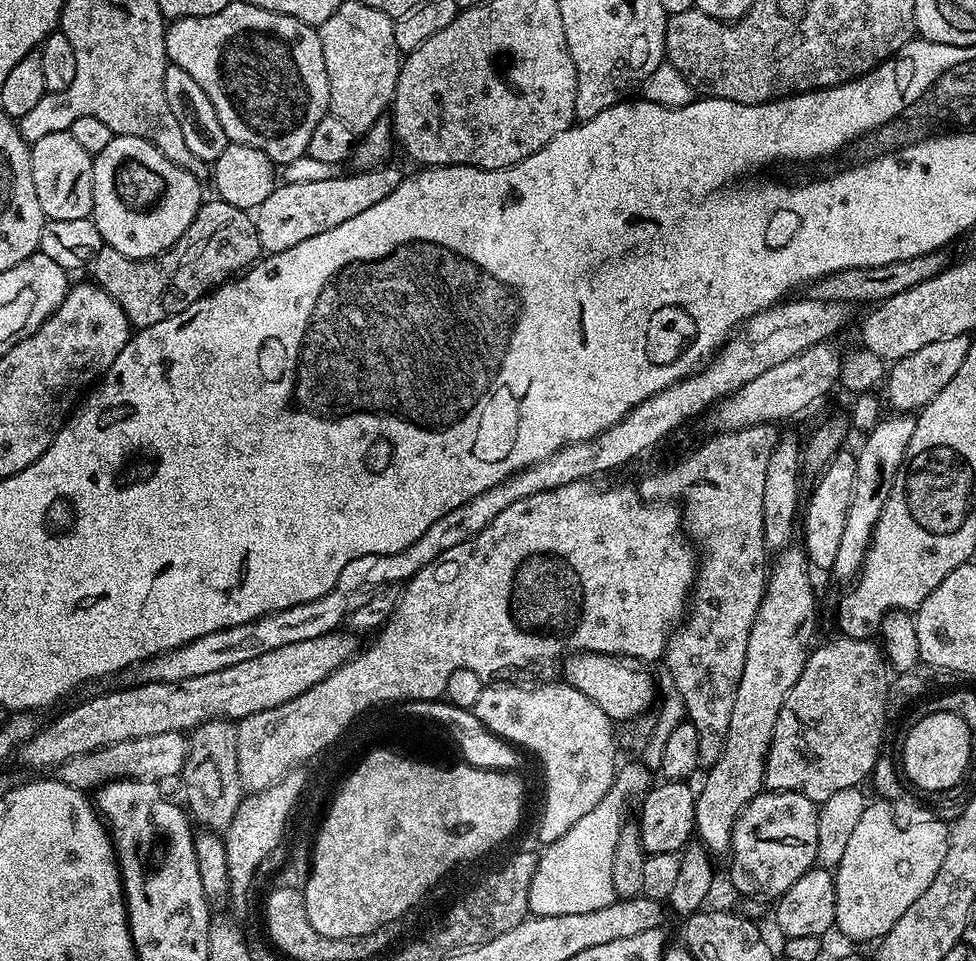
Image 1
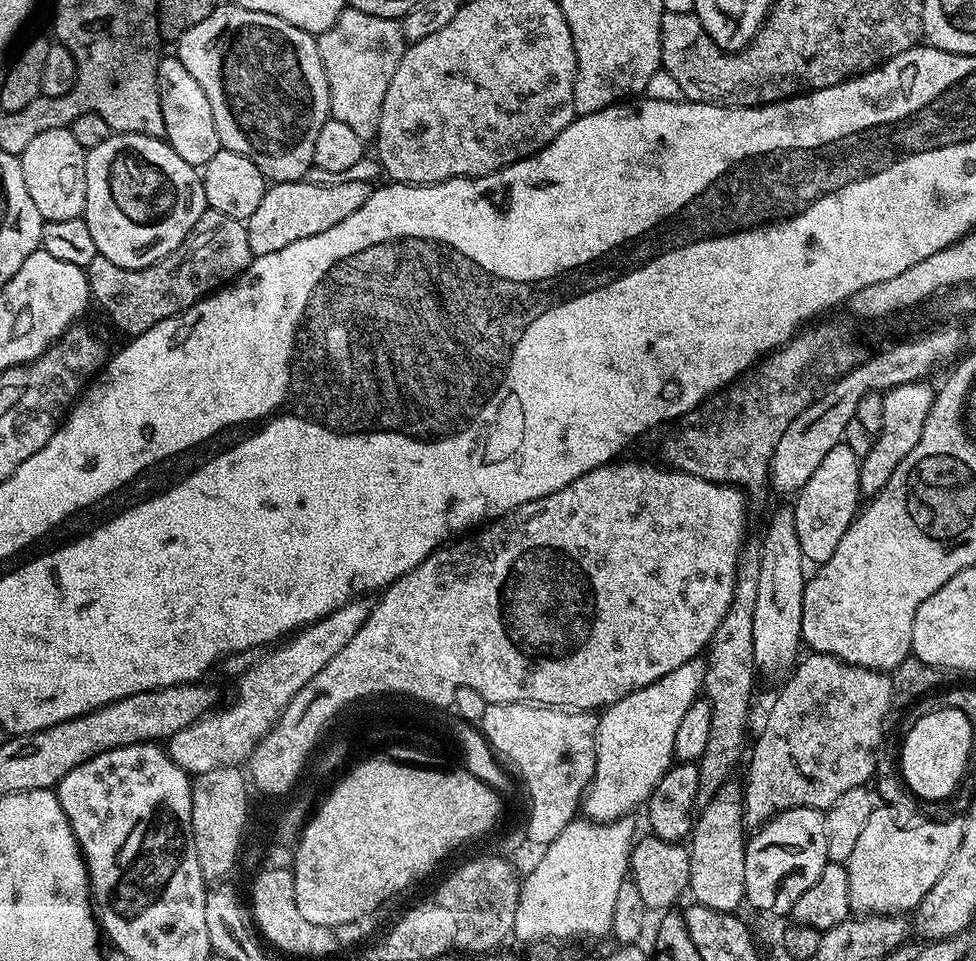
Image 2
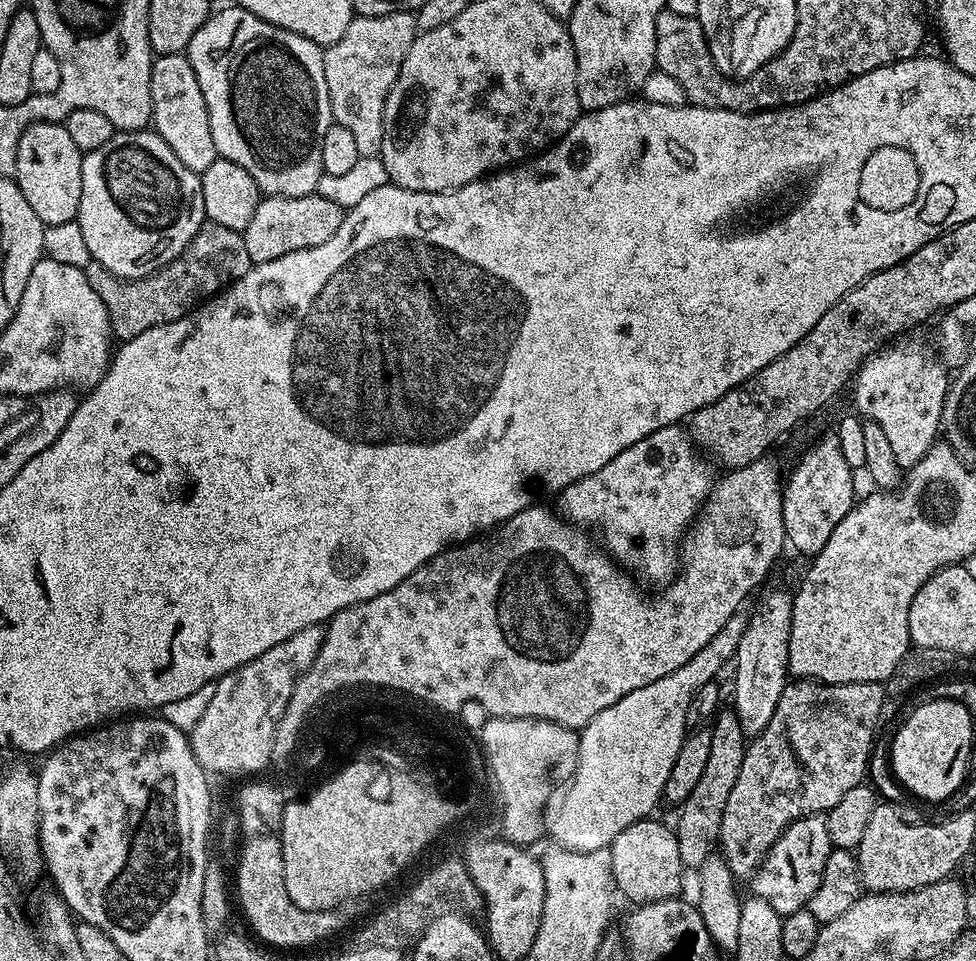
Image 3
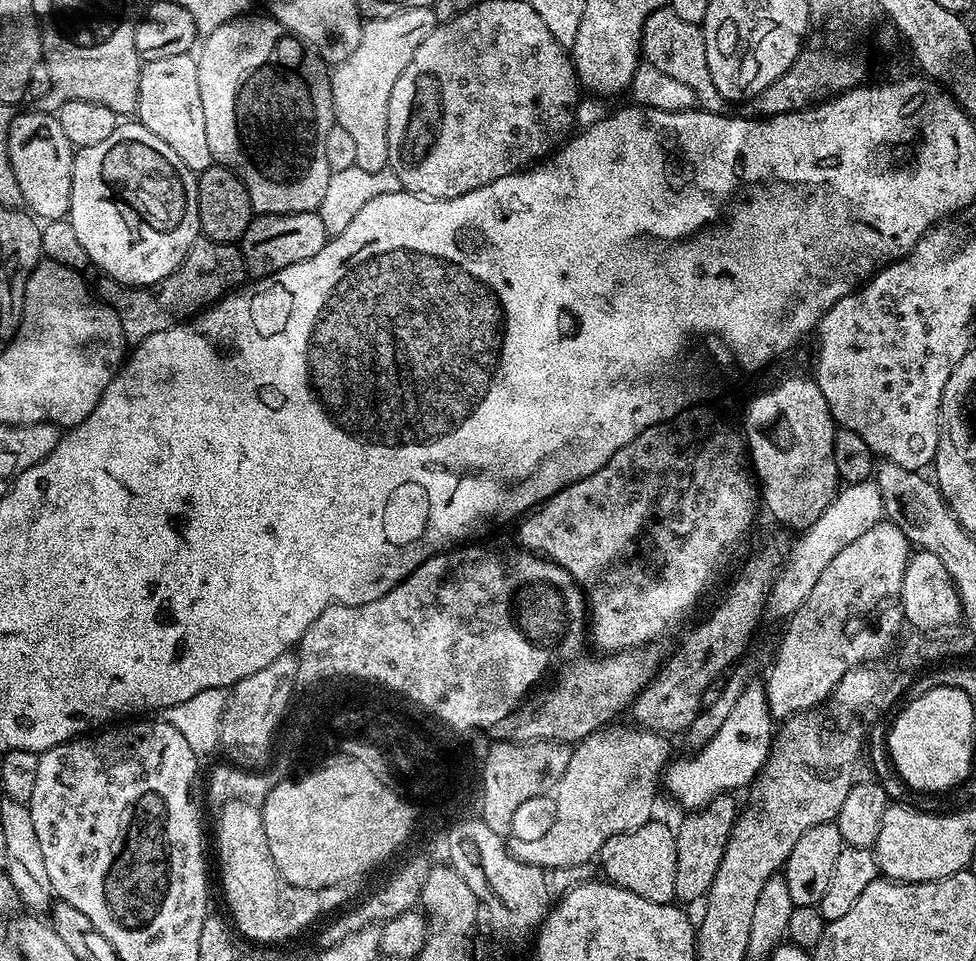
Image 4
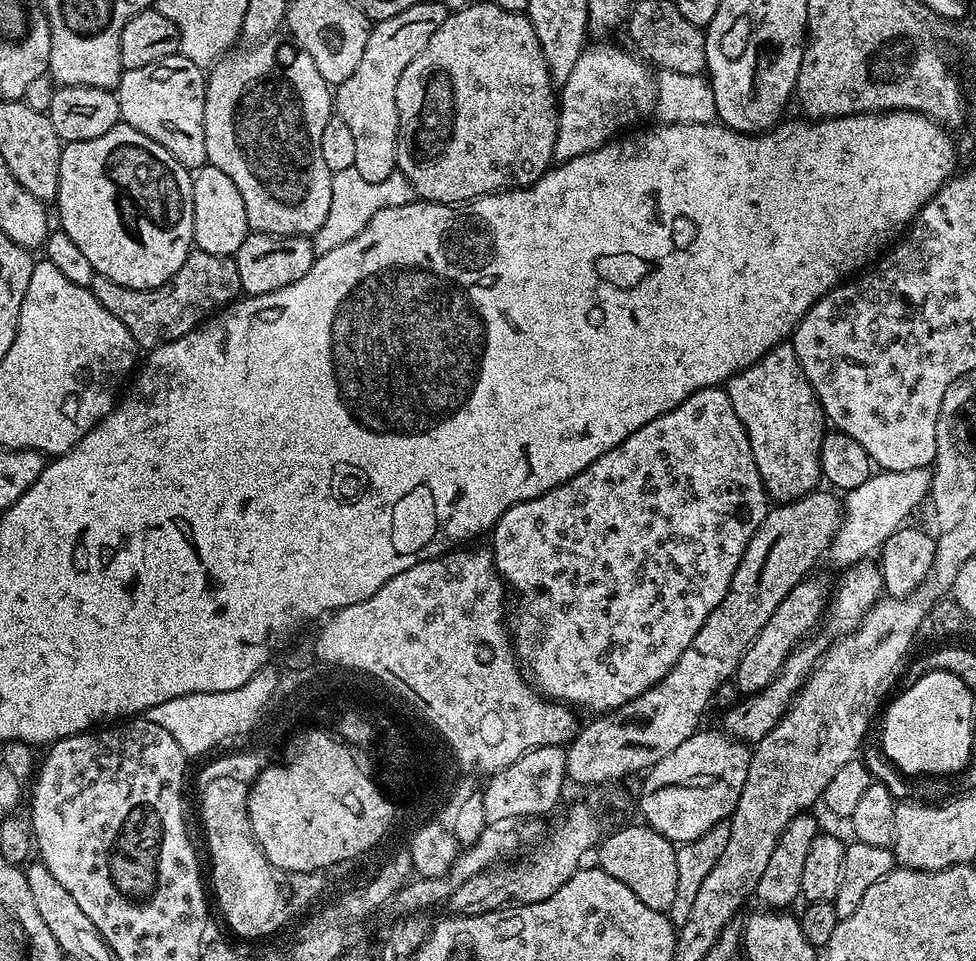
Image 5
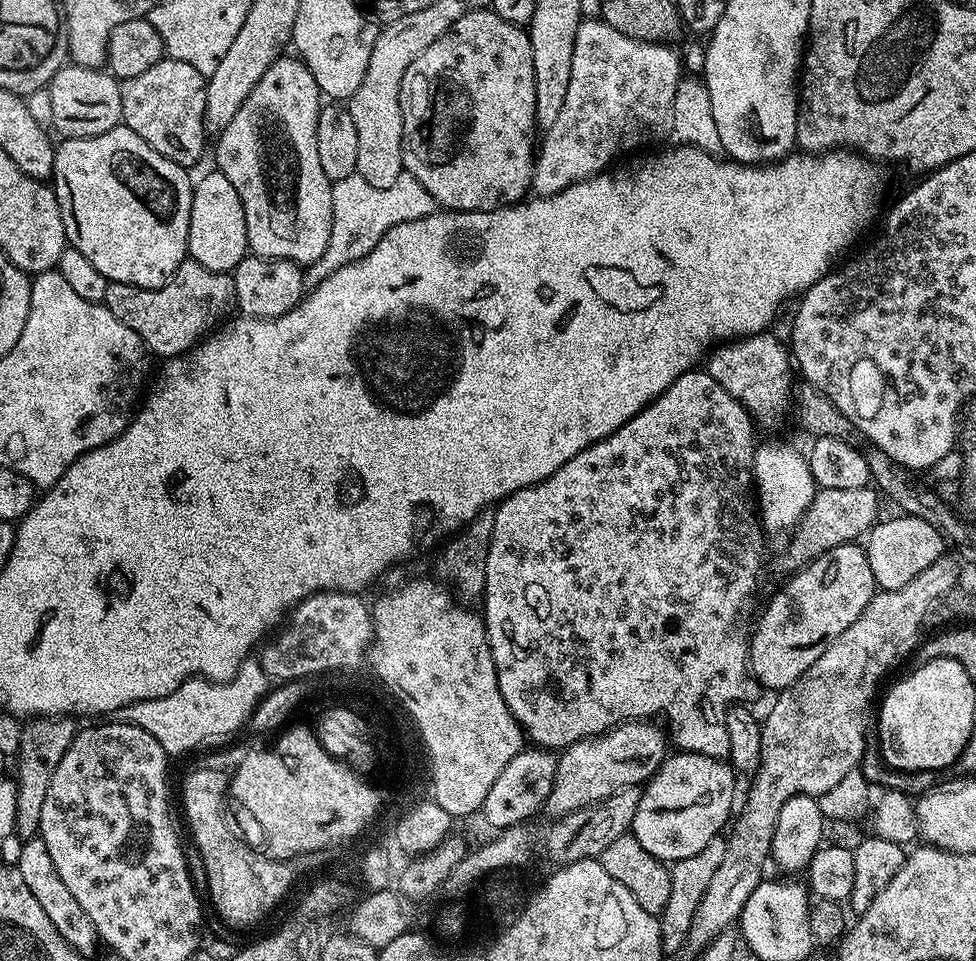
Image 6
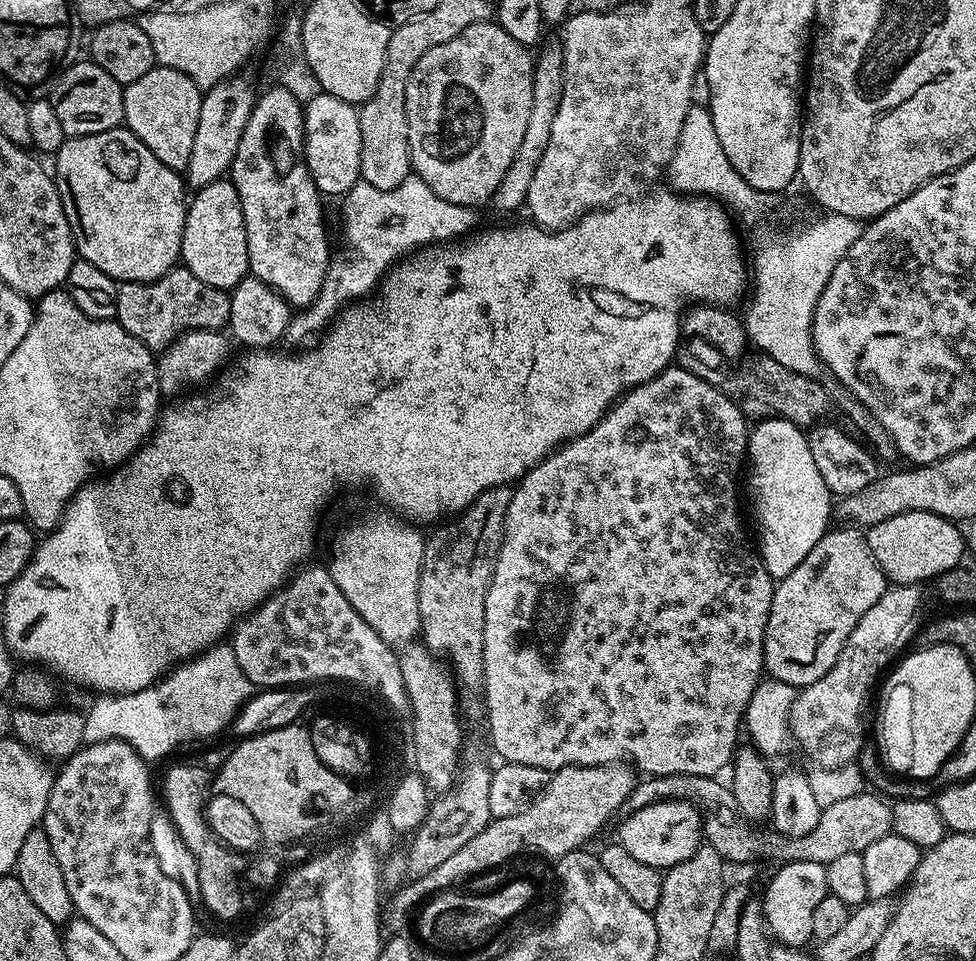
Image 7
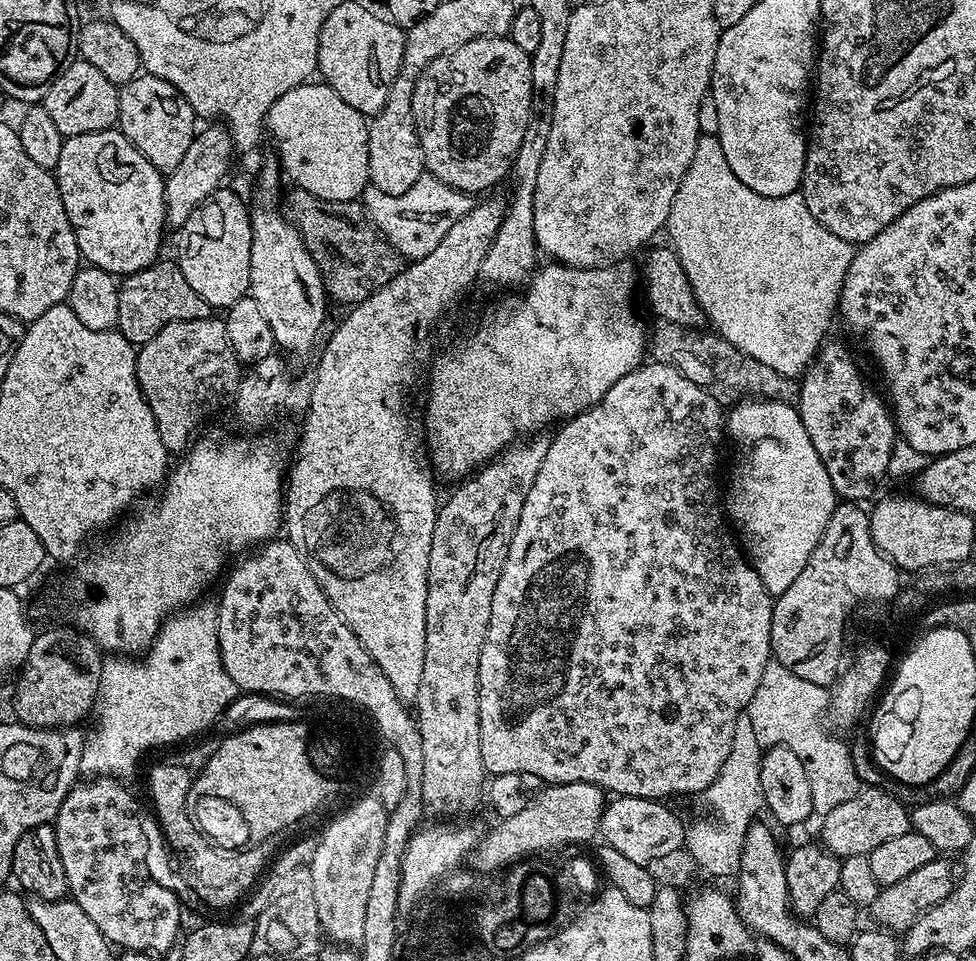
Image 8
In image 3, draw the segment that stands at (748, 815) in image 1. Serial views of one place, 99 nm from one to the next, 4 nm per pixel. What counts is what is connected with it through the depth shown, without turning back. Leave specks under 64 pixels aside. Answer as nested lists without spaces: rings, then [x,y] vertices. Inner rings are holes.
[[[823,815],[807,816],[794,821],[777,838],[774,846],[770,846],[759,870],[753,874],[750,881],[751,895],[770,902],[770,906],[778,910],[781,918],[794,914],[794,910],[806,908],[810,898],[814,898],[814,890],[818,890],[818,882],[822,882],[826,858],[832,850]]]

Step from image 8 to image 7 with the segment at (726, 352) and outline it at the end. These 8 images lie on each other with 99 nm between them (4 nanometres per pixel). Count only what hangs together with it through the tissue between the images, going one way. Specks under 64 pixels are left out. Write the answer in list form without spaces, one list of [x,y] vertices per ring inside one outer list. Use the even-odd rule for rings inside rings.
[[[691,337],[683,343],[680,350],[681,363],[726,393],[747,419],[777,418],[794,422],[800,428],[807,429],[823,421],[829,410],[832,410],[831,396],[819,380],[789,370],[764,353],[756,354],[753,359],[750,357],[745,357],[736,366],[736,371],[725,373],[721,367],[724,358],[704,339]]]

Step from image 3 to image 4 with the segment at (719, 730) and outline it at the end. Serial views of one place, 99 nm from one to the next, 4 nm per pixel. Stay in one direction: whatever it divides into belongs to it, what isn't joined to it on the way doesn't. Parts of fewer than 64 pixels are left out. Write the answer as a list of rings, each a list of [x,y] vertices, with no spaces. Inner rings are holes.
[[[731,795],[716,796],[706,806],[689,811],[675,829],[676,849],[678,850],[678,878],[674,878],[676,900],[696,900],[707,897],[710,886],[714,882],[714,874],[718,874],[718,866],[722,866],[722,854],[726,854],[726,842],[736,824],[738,804],[732,801]]]

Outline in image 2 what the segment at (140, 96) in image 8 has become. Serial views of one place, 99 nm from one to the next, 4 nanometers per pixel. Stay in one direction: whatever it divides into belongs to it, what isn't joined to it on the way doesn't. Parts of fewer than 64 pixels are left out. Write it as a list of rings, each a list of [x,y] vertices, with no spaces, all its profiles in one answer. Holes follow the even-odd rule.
[[[174,54],[165,55],[158,66],[158,98],[162,102],[163,139],[168,141],[182,162],[194,169],[203,169],[221,149],[218,130],[214,126],[214,110],[210,110],[206,90],[198,86],[190,70],[186,70]]]

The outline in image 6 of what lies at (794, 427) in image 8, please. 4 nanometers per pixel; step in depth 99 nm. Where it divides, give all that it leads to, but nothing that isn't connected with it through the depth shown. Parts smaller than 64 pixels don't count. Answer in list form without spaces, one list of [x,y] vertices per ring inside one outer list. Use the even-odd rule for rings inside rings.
[[[764,444],[757,447],[752,459],[754,496],[758,501],[758,515],[765,533],[791,533],[808,513],[810,502],[818,491],[803,451],[788,444]]]

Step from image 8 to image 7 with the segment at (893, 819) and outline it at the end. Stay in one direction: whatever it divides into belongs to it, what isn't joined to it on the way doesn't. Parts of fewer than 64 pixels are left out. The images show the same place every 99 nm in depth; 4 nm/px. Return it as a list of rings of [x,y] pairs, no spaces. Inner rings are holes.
[[[649,776],[641,779],[626,798],[623,811],[637,812],[646,806],[654,806],[663,800],[686,800],[700,810],[702,836],[729,865],[748,864],[751,860],[776,860],[780,864],[790,862],[818,862],[827,866],[842,854],[864,852],[866,846],[878,842],[878,838],[892,832],[892,804],[883,795],[872,790],[854,794],[854,798],[841,798],[834,806],[820,809],[818,826],[810,834],[784,836],[775,830],[763,832],[763,827],[747,820],[738,810],[731,787],[719,784],[711,776]]]

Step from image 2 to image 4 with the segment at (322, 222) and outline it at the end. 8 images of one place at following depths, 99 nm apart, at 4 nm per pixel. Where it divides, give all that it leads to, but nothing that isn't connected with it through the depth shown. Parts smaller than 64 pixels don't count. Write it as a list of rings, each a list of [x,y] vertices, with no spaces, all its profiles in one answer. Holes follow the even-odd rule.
[[[319,211],[315,212],[291,212],[290,214],[278,214],[277,216],[257,215],[248,223],[248,229],[238,241],[240,252],[244,255],[244,266],[253,277],[269,276],[286,266],[294,266],[294,262],[306,262],[306,258],[314,258],[322,246],[326,246],[329,239],[326,226],[322,224]]]

